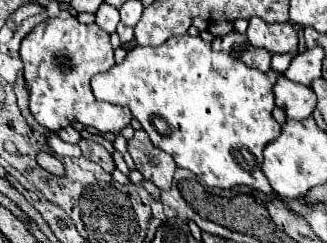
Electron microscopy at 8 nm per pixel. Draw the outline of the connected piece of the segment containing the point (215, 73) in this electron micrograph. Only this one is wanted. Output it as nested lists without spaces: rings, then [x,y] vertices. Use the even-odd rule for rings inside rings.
[[[184,34],[174,36],[156,48],[134,46],[128,50],[122,64],[114,64],[108,72],[92,78],[92,92],[96,100],[126,106],[142,124],[142,130],[150,136],[152,144],[168,152],[180,168],[194,172],[202,184],[210,188],[250,186],[264,194],[274,194],[262,172],[262,150],[280,134],[280,124],[272,118],[272,86],[280,76],[282,74],[274,70],[260,72],[248,68],[244,62],[228,56],[226,52],[214,52],[202,38]]]

